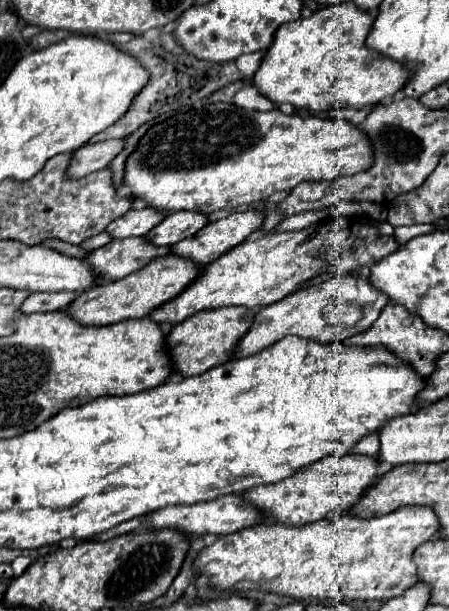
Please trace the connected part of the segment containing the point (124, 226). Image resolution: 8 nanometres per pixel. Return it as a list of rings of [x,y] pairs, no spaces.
[[[143,208],[143,210],[129,210],[121,218],[113,220],[107,226],[107,234],[111,238],[129,238],[129,236],[143,236],[149,232],[153,226],[157,226],[165,218],[163,212],[157,212],[153,208]]]

